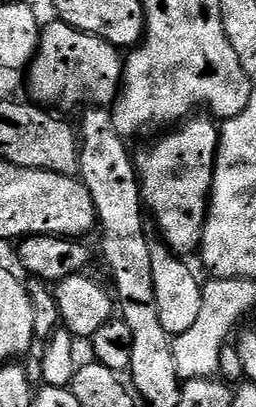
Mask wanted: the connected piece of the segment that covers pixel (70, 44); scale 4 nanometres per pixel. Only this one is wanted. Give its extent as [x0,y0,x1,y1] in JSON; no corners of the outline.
[27,21,124,111]

